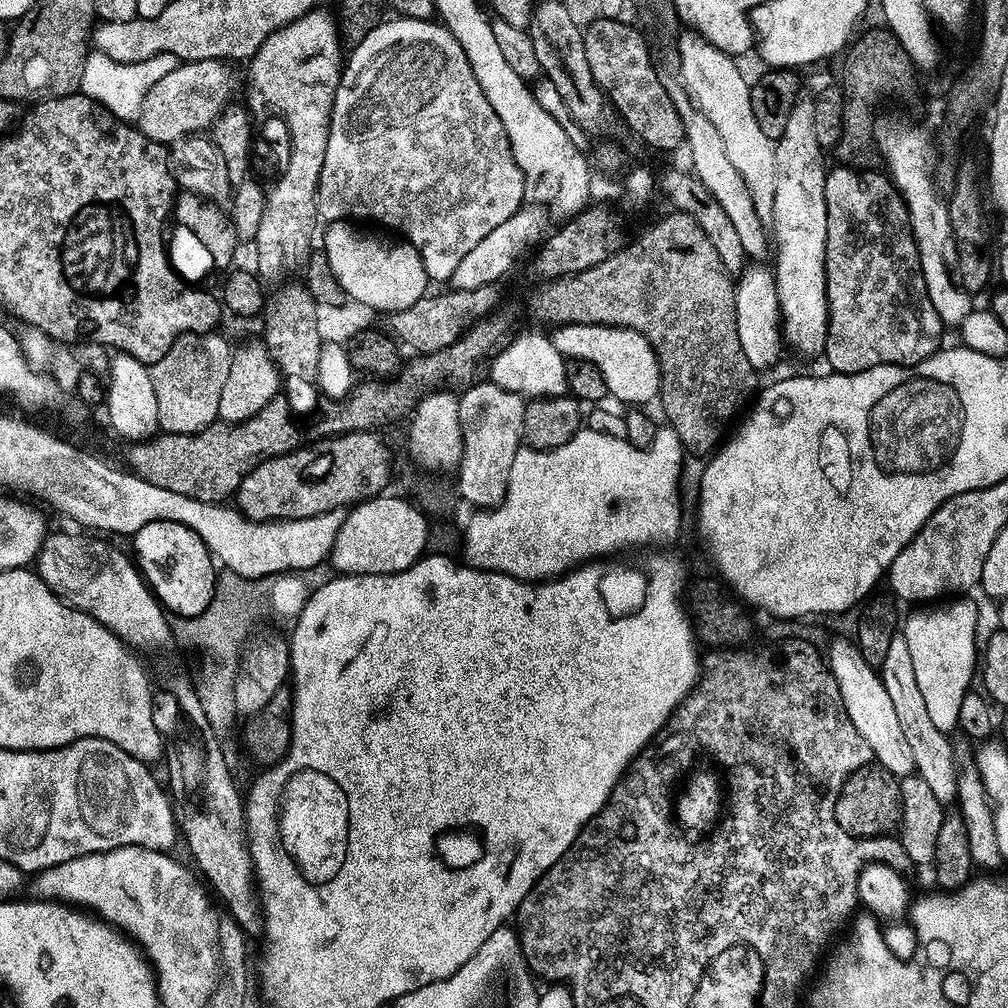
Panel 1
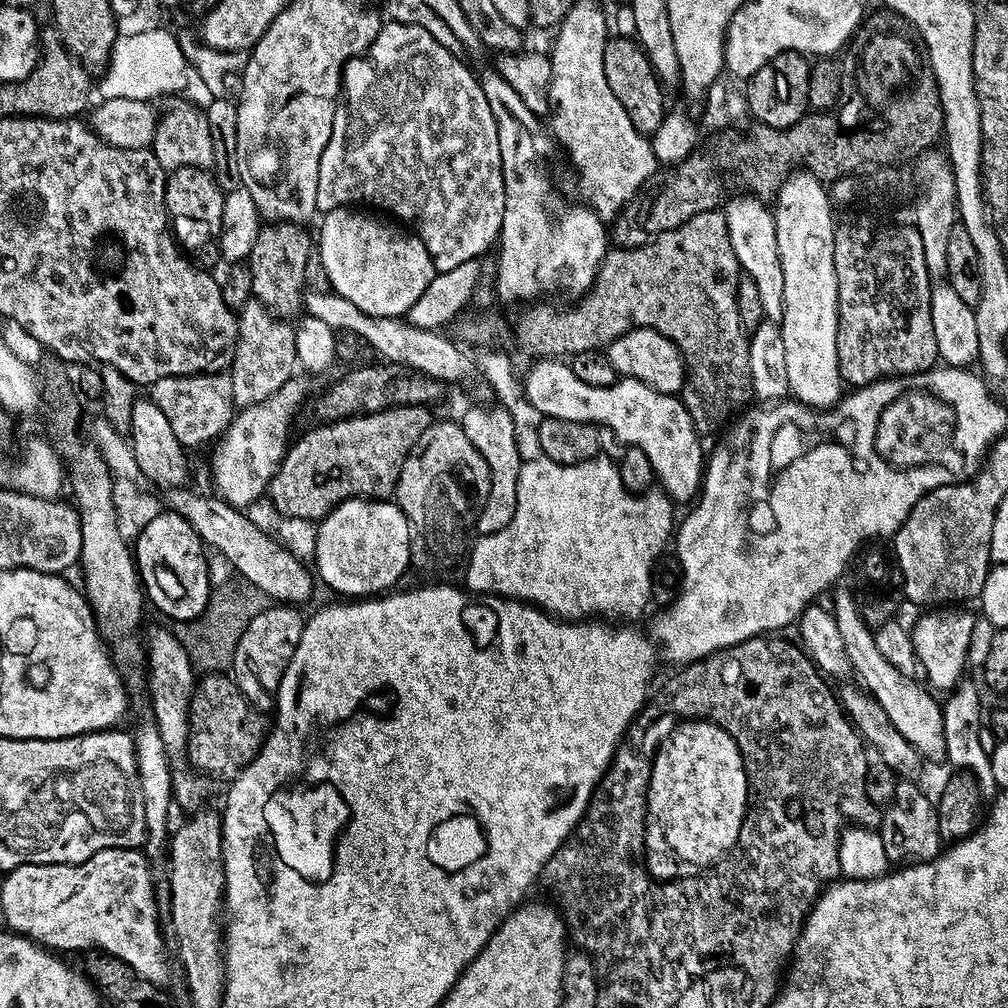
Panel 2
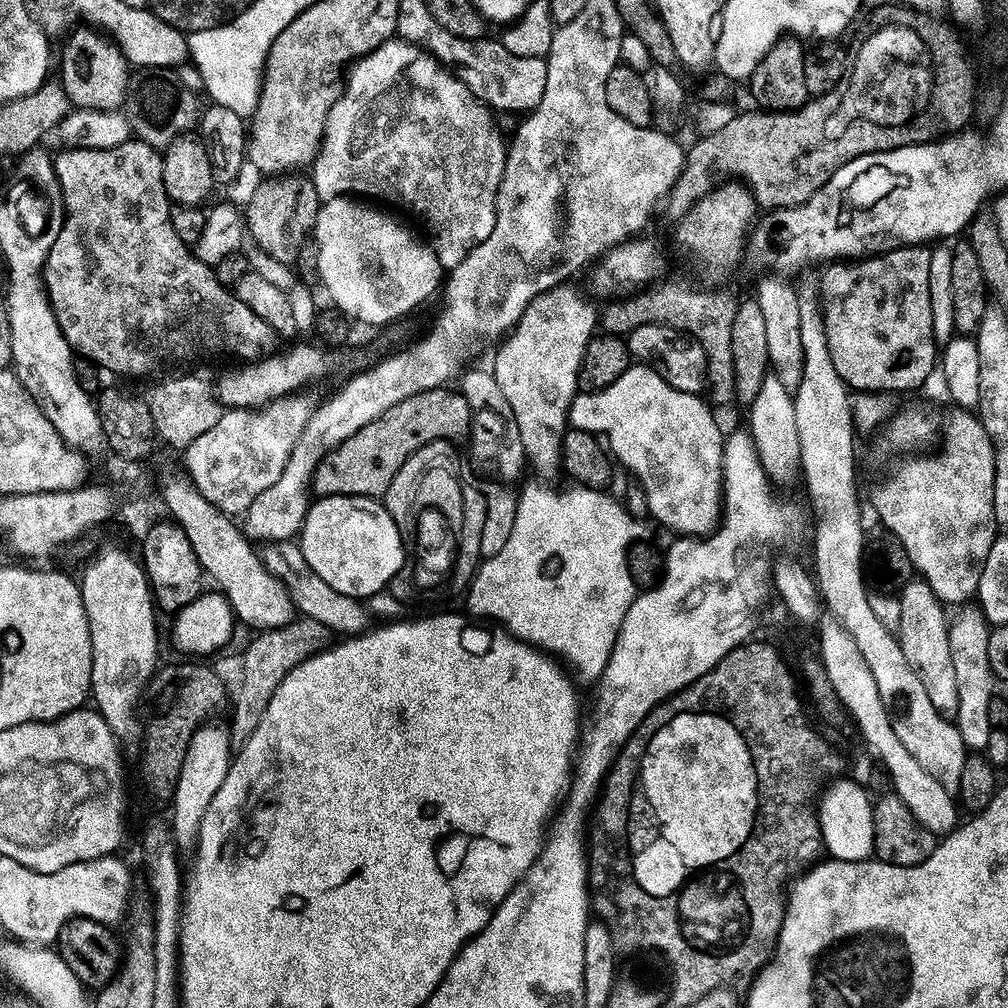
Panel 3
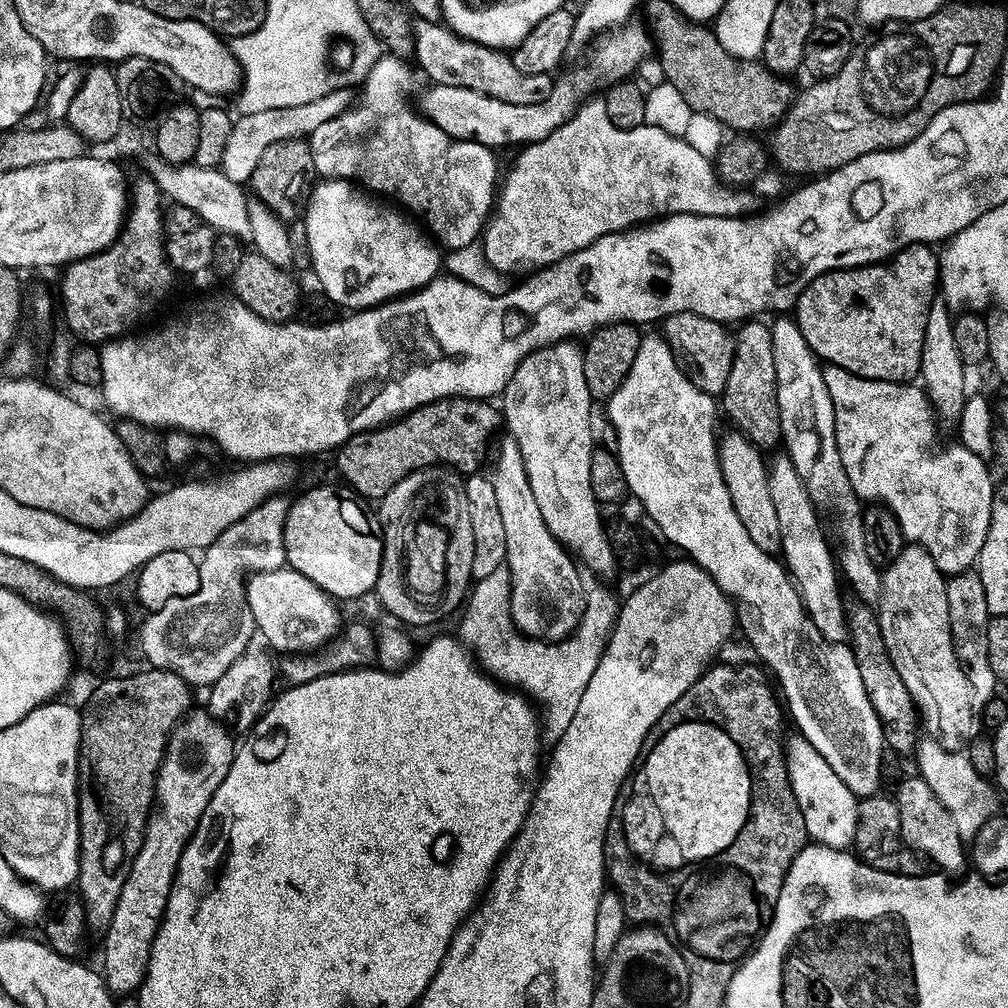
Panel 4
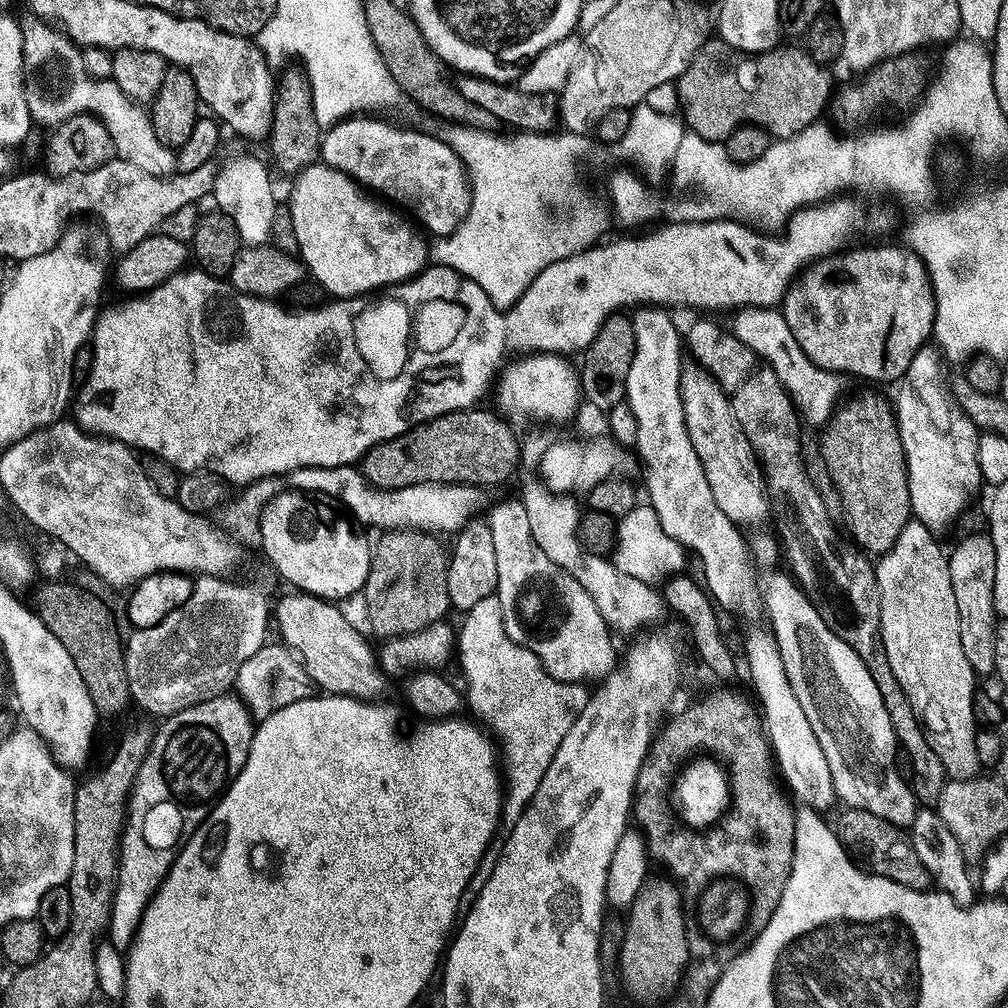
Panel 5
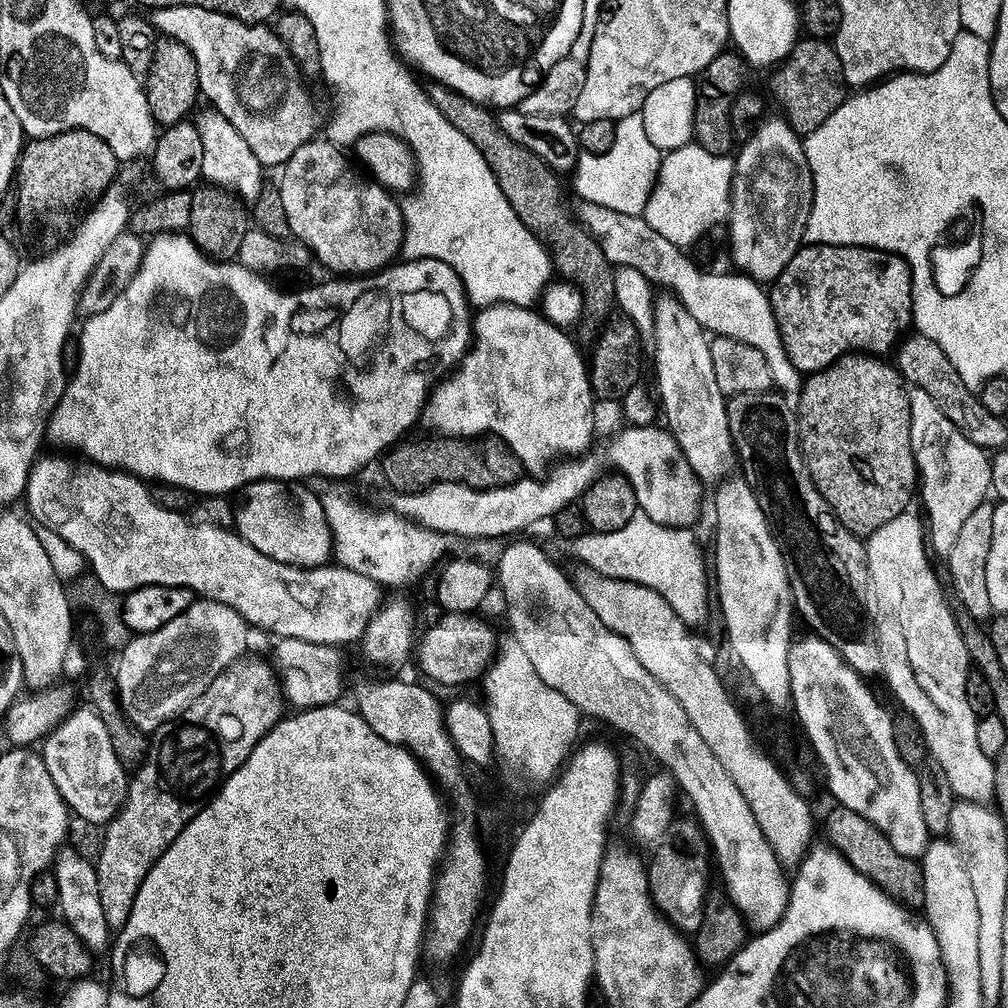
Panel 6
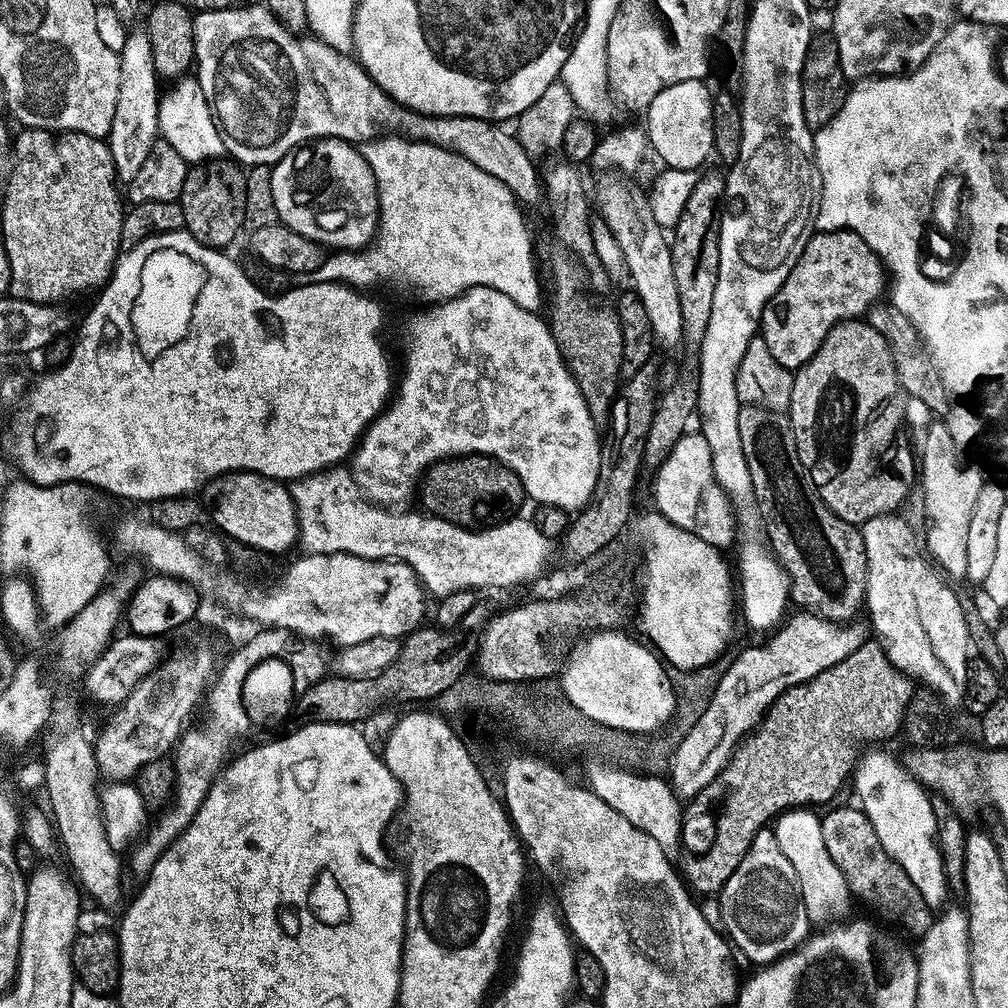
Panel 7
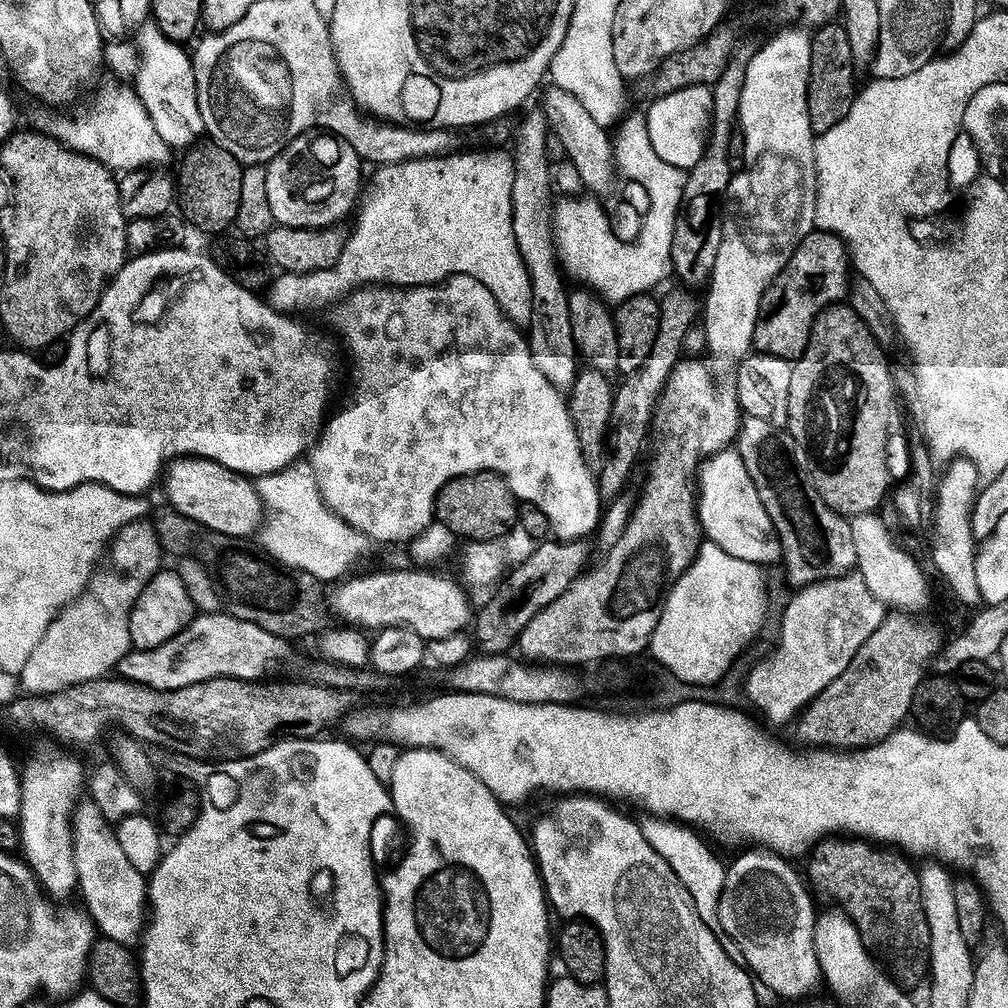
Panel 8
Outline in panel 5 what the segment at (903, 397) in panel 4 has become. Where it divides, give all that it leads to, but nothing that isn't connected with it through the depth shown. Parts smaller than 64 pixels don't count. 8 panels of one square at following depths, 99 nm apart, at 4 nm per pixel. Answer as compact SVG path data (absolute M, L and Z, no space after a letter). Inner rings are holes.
M747 307L739 309L733 316L736 317L733 318L732 324L730 323L731 332L751 350L755 357L763 361L767 367L772 368L774 374L778 374L789 396L798 400L800 396L799 403L802 405L803 415L805 412L810 419L823 421L837 407L841 399L841 377L831 372L829 368L822 368L815 364L804 353L802 346L798 344L798 338L794 338L790 326L786 326L786 318L779 307ZM802 403L804 403L804 408Z

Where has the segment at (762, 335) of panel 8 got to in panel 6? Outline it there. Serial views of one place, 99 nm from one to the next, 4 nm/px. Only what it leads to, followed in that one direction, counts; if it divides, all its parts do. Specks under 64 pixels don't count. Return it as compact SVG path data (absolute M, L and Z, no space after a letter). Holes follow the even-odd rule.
M805 243L796 251L794 258L786 262L782 274L771 281L770 295L786 354L801 374L821 372L838 358L855 351L887 357L897 347L896 332L907 333L912 324L910 266L898 254L883 252L880 248L864 248L861 244Z

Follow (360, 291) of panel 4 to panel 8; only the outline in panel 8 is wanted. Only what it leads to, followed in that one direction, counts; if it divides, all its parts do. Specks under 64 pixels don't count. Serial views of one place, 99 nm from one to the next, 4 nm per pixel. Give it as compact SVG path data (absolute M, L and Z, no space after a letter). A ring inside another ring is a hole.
M323 130L313 131L311 134L305 134L303 136L295 136L293 140L287 146L284 147L273 160L269 160L266 165L266 194L270 198L270 214L273 221L277 225L285 224L291 228L330 228L339 225L340 220L344 220L348 215L353 215L354 209L357 207L358 201L361 199L362 188L360 192L360 167L362 167L362 161L360 155L354 150L354 146L350 146L350 142L340 139L339 136L334 136L330 132Z

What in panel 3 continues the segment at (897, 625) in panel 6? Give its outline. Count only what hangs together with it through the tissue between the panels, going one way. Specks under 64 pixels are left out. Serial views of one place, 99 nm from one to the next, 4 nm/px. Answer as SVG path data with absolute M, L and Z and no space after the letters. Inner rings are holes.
M913 578L899 589L902 616L895 631L902 646L902 654L906 654L906 662L910 662L910 670L918 674L918 682L926 686L926 695L934 702L934 710L944 717L955 717L958 710L958 692L954 682L954 662L950 662L950 642L948 641L949 617L944 617L945 605L932 593L925 580Z

